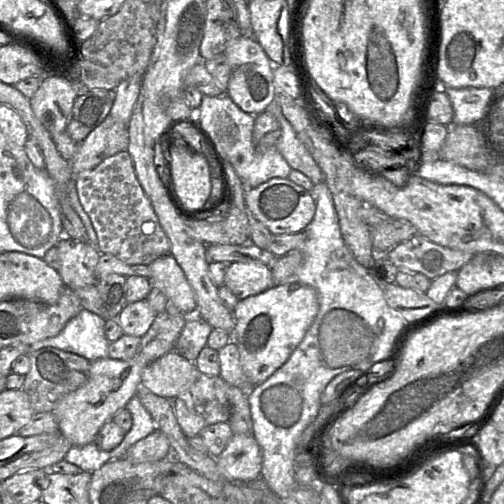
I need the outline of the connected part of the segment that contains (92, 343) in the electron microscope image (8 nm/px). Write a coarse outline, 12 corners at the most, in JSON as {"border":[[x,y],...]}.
{"border":[[82,309],[58,335],[30,345],[106,358],[103,317]]}

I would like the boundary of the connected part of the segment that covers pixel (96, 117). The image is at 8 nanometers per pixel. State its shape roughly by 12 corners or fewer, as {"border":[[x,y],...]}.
{"border":[[81,90],[65,130],[81,143],[104,121],[114,90]]}

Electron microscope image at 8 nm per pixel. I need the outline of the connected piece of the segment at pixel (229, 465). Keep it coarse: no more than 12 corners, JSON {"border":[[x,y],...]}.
{"border":[[233,434],[217,463],[229,481],[261,476],[254,435]]}

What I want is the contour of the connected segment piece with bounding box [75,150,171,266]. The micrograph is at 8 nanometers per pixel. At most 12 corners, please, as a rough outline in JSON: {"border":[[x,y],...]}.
{"border":[[127,150],[76,174],[100,254],[129,266],[170,241]]}

